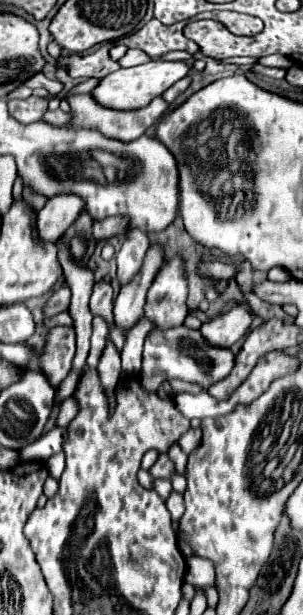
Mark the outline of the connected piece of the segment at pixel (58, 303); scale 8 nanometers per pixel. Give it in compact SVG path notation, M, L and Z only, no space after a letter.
M64 284L58 292L52 294L52 298L48 300L46 304L46 316L54 316L58 312L64 312L68 310L68 304L70 304L70 288Z

